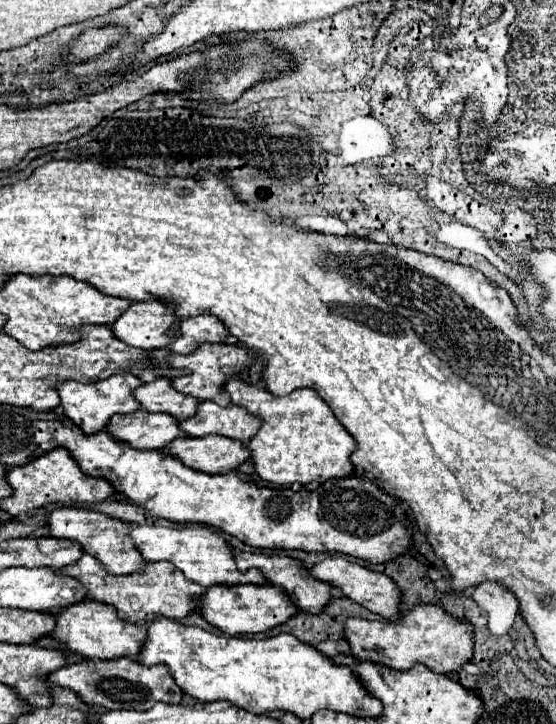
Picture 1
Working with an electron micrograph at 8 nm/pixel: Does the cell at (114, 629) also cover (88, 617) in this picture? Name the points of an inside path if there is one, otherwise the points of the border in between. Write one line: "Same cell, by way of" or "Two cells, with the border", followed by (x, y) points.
Same cell, by way of (99, 626)

